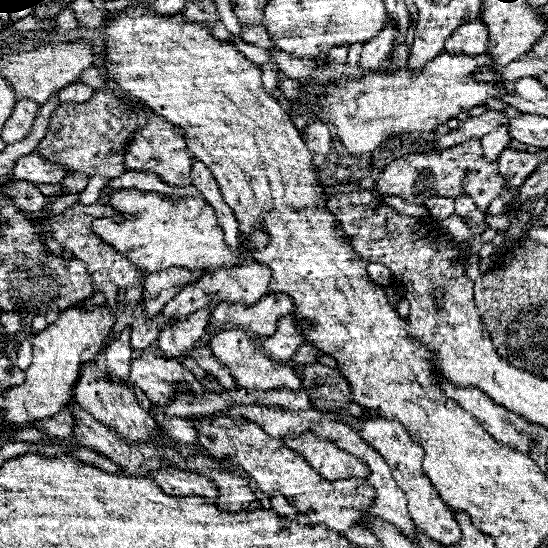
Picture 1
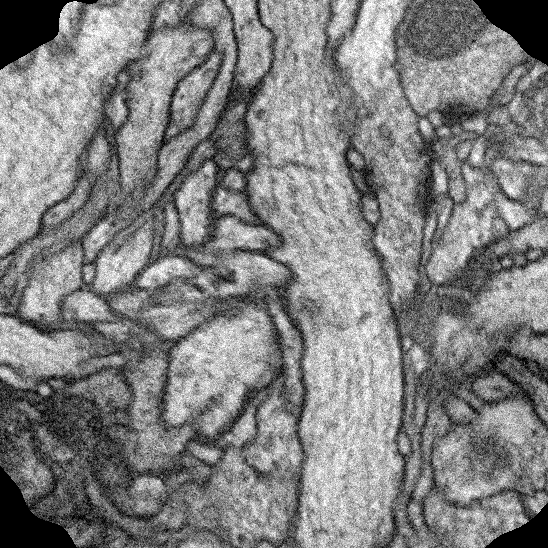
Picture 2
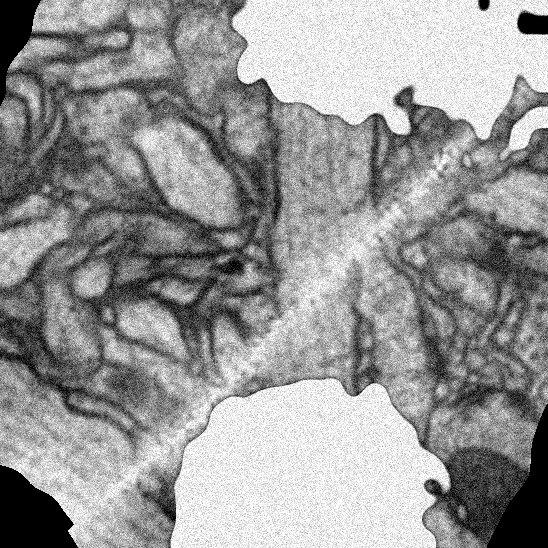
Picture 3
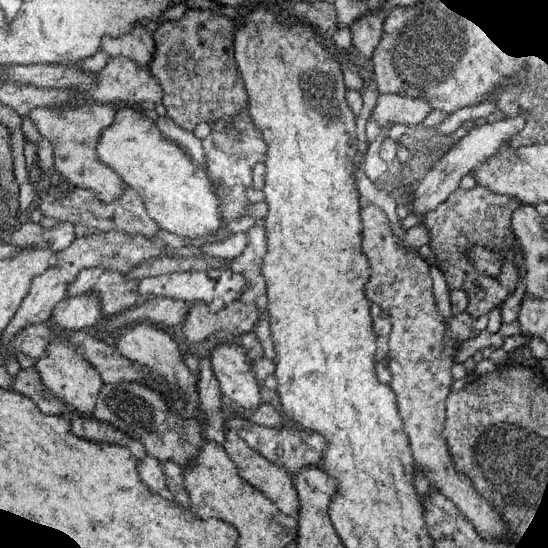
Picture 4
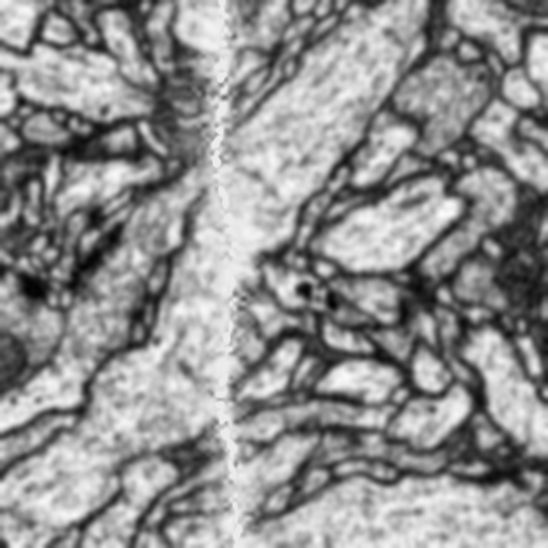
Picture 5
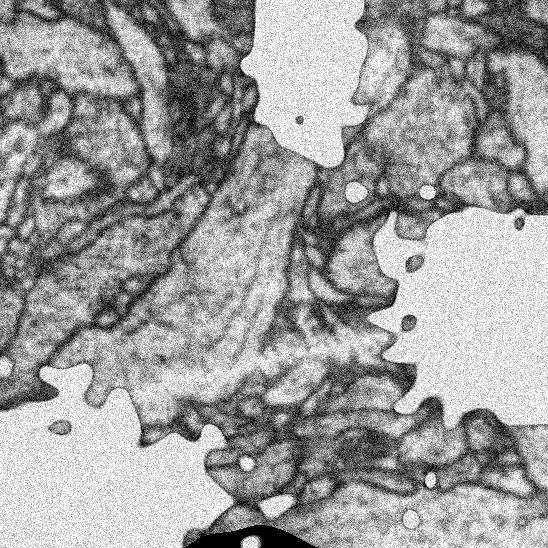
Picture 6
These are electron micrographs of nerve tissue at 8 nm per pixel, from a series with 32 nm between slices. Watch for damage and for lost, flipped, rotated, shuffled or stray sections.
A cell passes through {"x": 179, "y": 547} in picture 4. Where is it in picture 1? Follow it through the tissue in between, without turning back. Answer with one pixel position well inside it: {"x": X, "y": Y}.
{"x": 105, "y": 541}

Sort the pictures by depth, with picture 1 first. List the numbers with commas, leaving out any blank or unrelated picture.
1, 2, 5, 3, 6, 4

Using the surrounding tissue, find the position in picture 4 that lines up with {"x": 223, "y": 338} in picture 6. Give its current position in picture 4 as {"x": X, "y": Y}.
{"x": 303, "y": 338}

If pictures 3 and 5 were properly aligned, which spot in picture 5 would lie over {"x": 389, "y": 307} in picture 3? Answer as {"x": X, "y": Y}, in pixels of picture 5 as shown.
{"x": 148, "y": 233}

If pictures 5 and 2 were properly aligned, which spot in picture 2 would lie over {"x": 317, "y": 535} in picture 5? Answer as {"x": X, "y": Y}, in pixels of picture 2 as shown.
{"x": 54, "y": 109}

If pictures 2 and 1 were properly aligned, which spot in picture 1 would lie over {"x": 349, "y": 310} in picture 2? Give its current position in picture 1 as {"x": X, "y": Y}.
{"x": 287, "y": 222}

